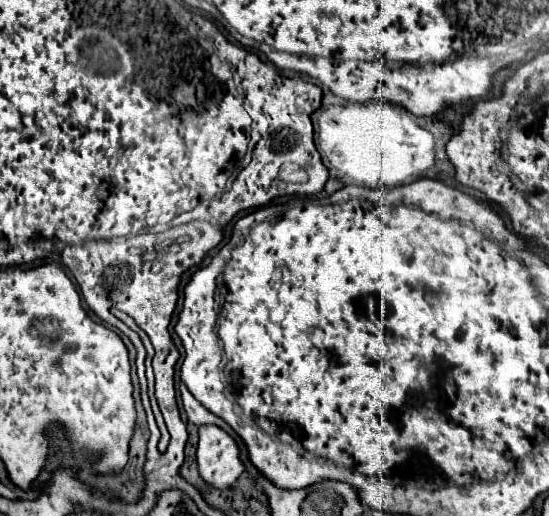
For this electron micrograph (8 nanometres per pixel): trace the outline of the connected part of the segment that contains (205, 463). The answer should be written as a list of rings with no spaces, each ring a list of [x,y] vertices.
[[[214,425],[200,427],[196,451],[198,473],[214,489],[230,489],[244,471],[236,441]]]

